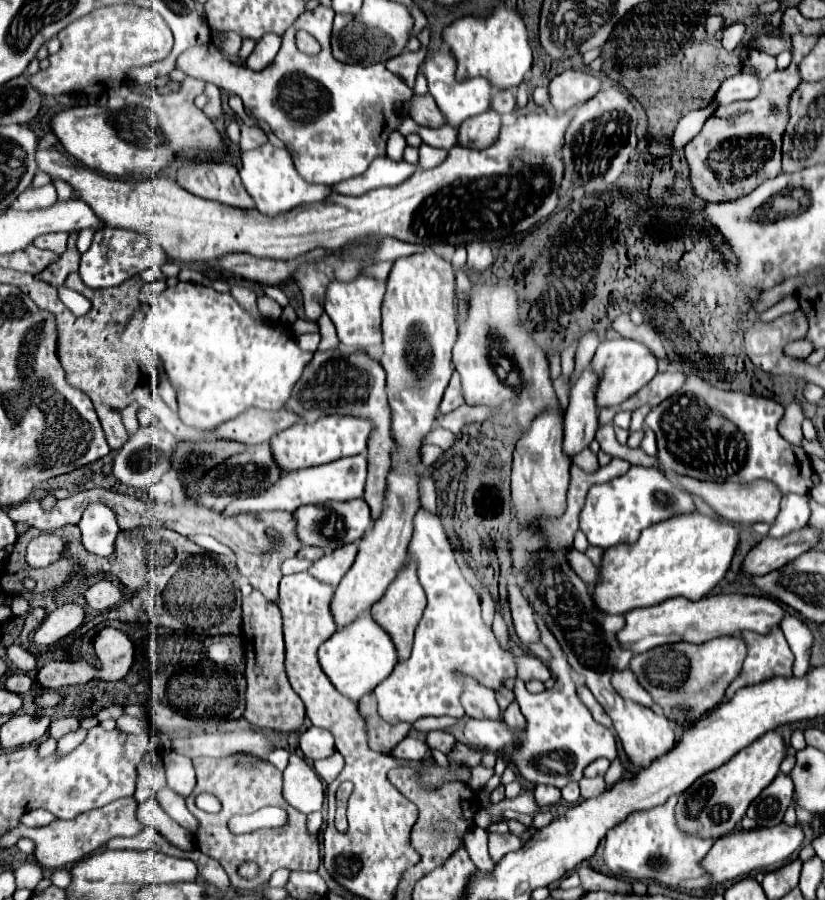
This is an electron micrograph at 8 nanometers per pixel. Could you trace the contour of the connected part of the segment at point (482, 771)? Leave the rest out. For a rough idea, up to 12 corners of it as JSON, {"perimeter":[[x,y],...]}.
{"perimeter":[[482,763],[472,769],[470,787],[482,787],[494,775],[492,767]]}

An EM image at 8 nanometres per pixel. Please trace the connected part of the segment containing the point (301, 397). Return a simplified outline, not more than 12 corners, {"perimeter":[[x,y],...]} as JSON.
{"perimeter":[[316,351],[288,409],[356,415],[368,439],[366,503],[382,511],[390,471],[386,371],[364,351]]}

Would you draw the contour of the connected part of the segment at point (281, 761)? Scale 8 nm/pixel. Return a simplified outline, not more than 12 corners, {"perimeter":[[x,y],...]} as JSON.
{"perimeter":[[276,749],[266,757],[276,769],[284,771],[288,751]]}

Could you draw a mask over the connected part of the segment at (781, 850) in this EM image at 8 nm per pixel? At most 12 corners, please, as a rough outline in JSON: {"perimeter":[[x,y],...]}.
{"perimeter":[[800,823],[718,837],[702,867],[714,883],[778,869],[802,849]]}

